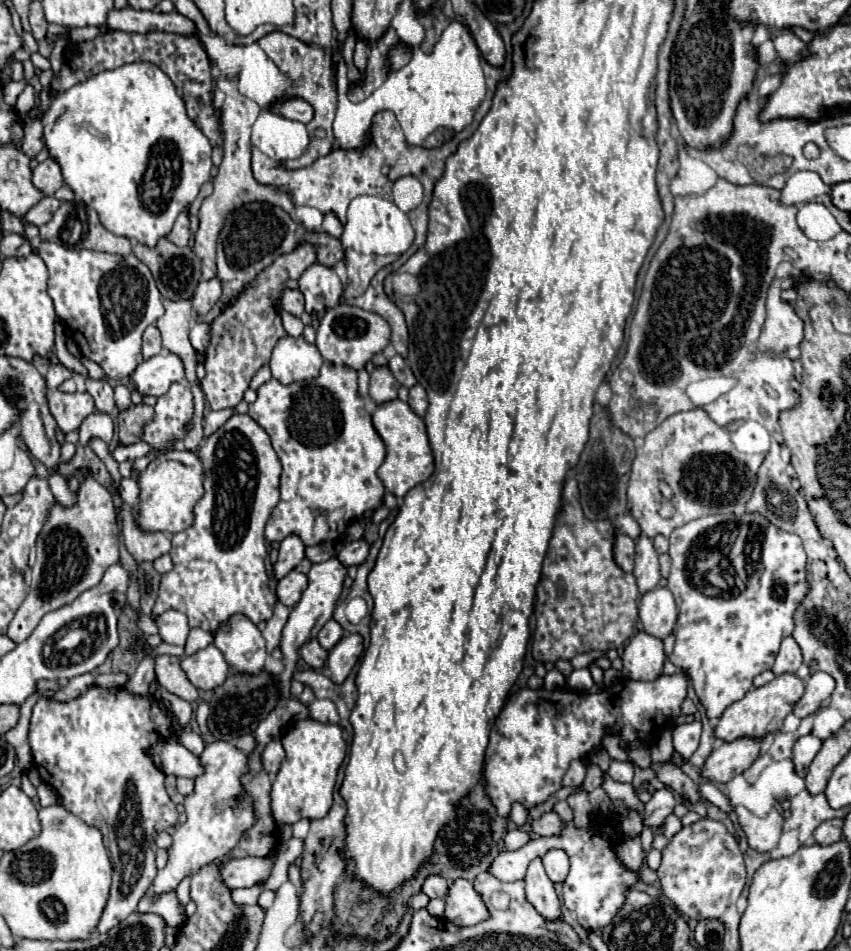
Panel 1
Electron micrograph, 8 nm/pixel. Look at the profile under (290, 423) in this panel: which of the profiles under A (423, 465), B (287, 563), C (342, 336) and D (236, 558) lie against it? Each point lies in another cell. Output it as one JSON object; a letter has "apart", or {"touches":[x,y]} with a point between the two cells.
{"A":{"touches":[384,453]},"B":{"touches":[297,535]},"C":{"touches":[340,364]},"D":{"touches":[279,476]}}

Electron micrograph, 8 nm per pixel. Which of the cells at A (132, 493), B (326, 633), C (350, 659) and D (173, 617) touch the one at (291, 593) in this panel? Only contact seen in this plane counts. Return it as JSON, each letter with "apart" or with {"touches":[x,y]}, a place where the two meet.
{"A":"apart","B":"apart","C":"apart","D":"apart"}

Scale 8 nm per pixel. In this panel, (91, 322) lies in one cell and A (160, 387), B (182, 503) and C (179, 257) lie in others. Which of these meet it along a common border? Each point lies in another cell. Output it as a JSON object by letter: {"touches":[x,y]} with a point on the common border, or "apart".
{"A":{"touches":[136,366]},"B":"apart","C":{"touches":[150,272]}}

